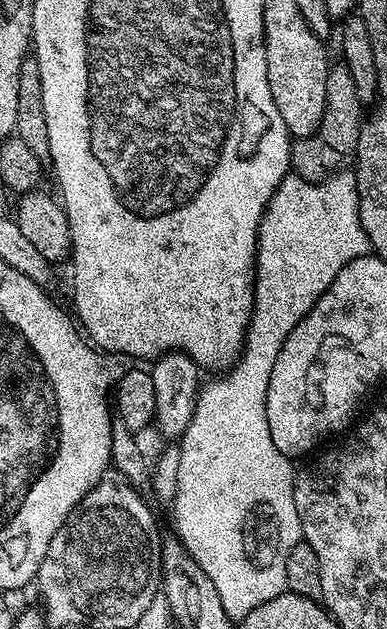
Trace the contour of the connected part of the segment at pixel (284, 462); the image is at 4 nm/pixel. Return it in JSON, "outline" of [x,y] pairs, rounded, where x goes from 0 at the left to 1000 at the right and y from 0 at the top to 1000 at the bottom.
{"outline":[[[915,273],[863,275],[842,288],[791,288],[775,281],[744,278],[695,316],[690,332],[669,356],[669,393],[659,397],[659,480],[649,496],[649,512],[638,521],[638,537],[628,541],[628,556],[618,560],[615,571],[594,587],[558,598],[566,599],[558,606],[545,606],[537,612],[532,607],[517,617],[514,630],[504,634],[499,666],[488,666],[488,679],[475,685],[457,707],[468,723],[468,742],[457,742],[457,787],[447,798],[455,841],[450,846],[478,871],[494,866],[494,860],[504,860],[504,854],[514,854],[514,866],[525,866],[525,828],[638,828],[638,835],[700,835],[700,854],[731,854],[731,873],[721,873],[721,879],[747,879],[778,859],[783,846],[778,831],[767,825],[767,800],[757,793],[767,746],[765,741],[752,741],[760,739],[755,728],[726,723],[726,717],[705,711],[705,692],[695,692],[695,666],[685,660],[685,634],[695,628],[695,596],[705,590],[705,577],[716,577],[716,563],[724,561],[726,552],[736,552],[736,539],[747,539],[757,520],[767,520],[767,514],[778,514],[778,507],[798,501],[798,494],[814,486],[827,469],[855,455],[860,444],[871,444],[871,431],[881,431],[881,424],[891,424],[912,412],[951,407],[959,401],[959,388],[933,361],[928,347],[928,318]]]}

